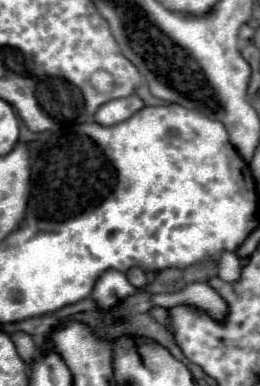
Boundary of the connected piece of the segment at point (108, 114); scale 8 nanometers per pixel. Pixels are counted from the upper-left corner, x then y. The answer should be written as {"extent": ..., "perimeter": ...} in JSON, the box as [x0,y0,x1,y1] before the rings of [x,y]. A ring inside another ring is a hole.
{"extent":[94,95,144,125],"perimeter":[[[138,95],[122,97],[122,99],[112,99],[104,103],[98,113],[94,115],[94,121],[100,125],[116,125],[126,119],[130,119],[134,113],[138,113],[144,107],[144,101]]]}

